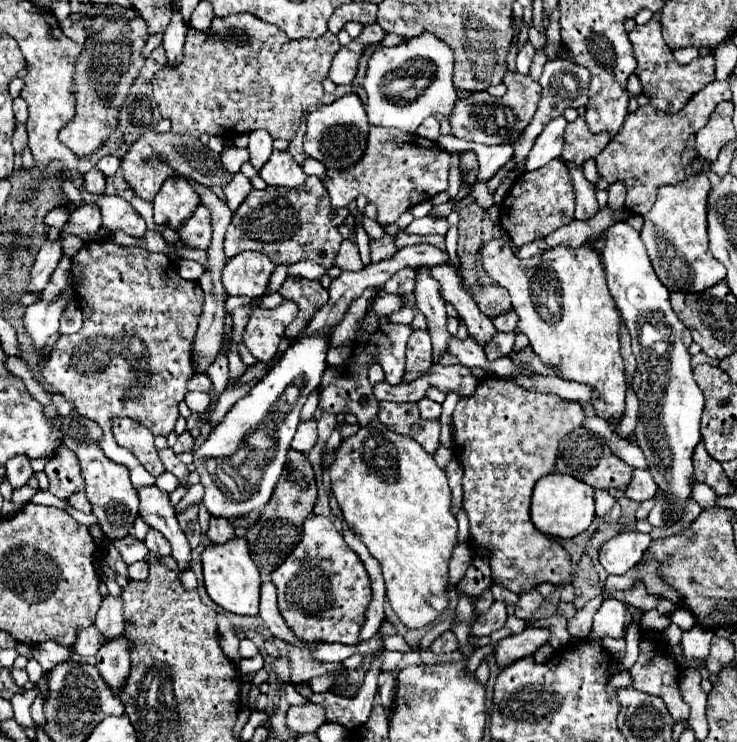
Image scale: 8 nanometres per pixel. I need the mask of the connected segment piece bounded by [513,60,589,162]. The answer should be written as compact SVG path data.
M551 60L551 62L547 62L545 68L543 68L543 74L541 74L541 78L539 78L539 84L541 84L541 88L543 88L543 98L541 98L541 102L539 102L539 108L537 108L537 112L535 112L531 124L529 124L529 126L525 128L525 132L521 134L519 142L515 142L515 152L513 152L515 162L521 162L521 160L529 154L529 150L531 150L535 138L541 134L541 130L543 130L553 118L561 116L565 108L579 108L579 106L585 106L585 104L587 104L589 72L581 72L581 66L573 64L571 60Z

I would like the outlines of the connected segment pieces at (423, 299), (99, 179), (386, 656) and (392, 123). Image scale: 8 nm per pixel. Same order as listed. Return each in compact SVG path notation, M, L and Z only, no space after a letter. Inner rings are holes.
M425 268L417 270L417 286L415 286L415 306L427 316L429 334L433 340L433 362L437 362L439 354L445 352L451 334L447 332L447 312L445 300L441 298L441 286L433 280Z
M97 168L89 170L89 172L85 174L85 188L87 188L89 192L103 194L103 192L105 192L105 176L103 176Z
M383 652L383 658L381 658L383 670L395 670L397 664L401 662L401 658L403 658L401 652Z
M427 30L417 38L409 38L403 44L381 48L373 52L365 78L367 92L367 118L373 126L397 128L401 132L415 134L417 126L433 114L449 114L457 98L453 84L453 50L445 46L435 34Z

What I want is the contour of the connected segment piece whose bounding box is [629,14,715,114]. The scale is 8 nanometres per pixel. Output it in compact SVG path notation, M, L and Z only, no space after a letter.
M655 14L647 24L635 26L635 30L629 32L629 40L633 44L633 54L637 58L637 78L641 80L643 86L643 96L649 98L649 104L661 112L675 114L679 112L687 100L701 88L705 88L709 82L713 82L713 72L715 72L715 58L707 54L705 58L697 58L691 64L679 64L675 62L671 48L665 44L661 36L661 22L659 14Z

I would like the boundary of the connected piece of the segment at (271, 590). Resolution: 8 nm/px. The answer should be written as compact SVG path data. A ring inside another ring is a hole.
M265 582L261 586L261 608L259 608L259 618L265 622L265 626L271 630L271 634L275 634L281 640L287 640L295 646L309 646L309 642L301 642L293 636L293 632L289 630L289 626L285 624L285 620L281 618L279 610L277 610L277 588L273 582Z

